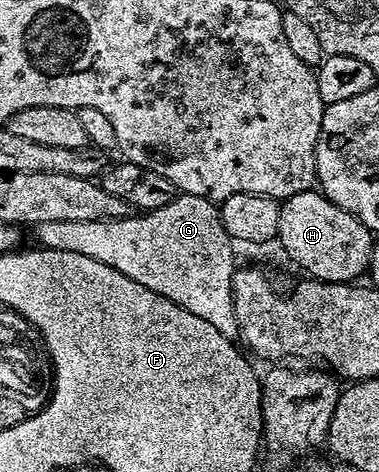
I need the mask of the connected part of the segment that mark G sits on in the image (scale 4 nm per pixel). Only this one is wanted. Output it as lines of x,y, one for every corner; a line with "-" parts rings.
179,194
168,206
151,212
119,220
44,222
37,225
36,232
41,247
96,258
96,262
120,270
124,278
132,278
132,282
148,286
148,290
168,298
168,302
176,302
188,314
204,318
220,334
231,338
239,335
234,309
235,245
224,230
215,201

